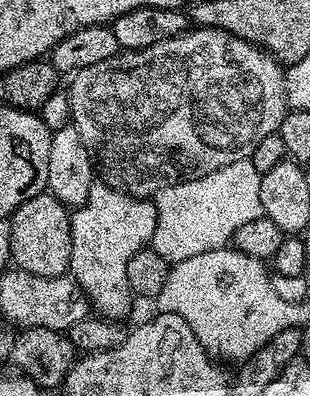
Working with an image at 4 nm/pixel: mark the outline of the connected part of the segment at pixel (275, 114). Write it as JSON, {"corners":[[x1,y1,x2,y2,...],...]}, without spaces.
{"corners":[[192,27,182,36,171,38,169,42,157,42,153,46,145,46,132,52,121,50,113,58,105,58,105,62,97,62,97,66,89,66,85,70,74,73,75,80,69,87,71,98,71,124,81,134,81,140,89,150,95,162,97,176,104,184,116,188,119,192,128,192,131,196,144,198,154,197,165,186,180,184,186,180,205,178,205,174,213,174,213,170,221,170,225,166,233,166,233,162,250,160,253,150,257,150,257,142,261,138,269,138,269,134,278,132,283,117,287,115,287,95,285,94,285,68,275,57,249,43,237,38,220,28]]}

